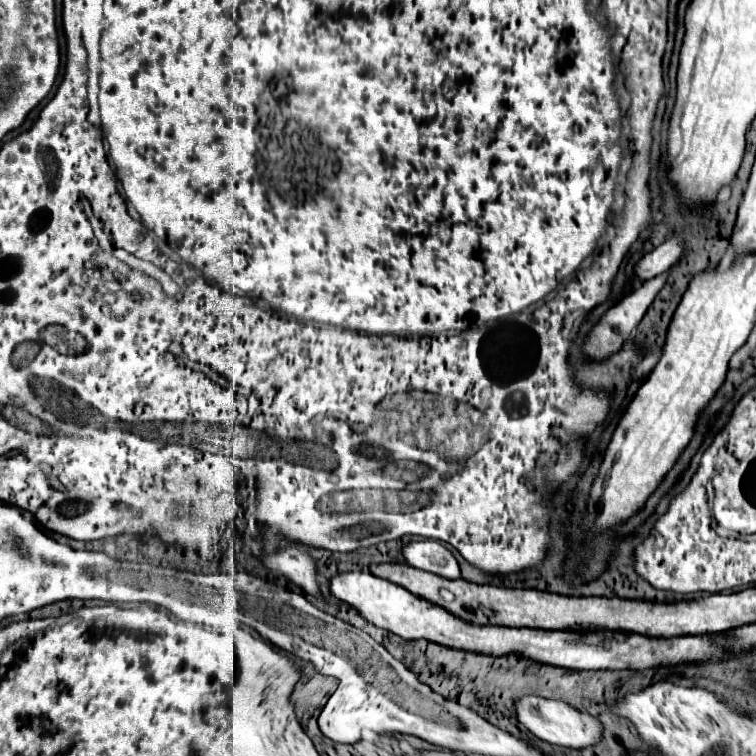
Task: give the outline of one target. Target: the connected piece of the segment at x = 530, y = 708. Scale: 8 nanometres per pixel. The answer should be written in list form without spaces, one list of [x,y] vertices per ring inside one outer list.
[[[529,695],[517,701],[517,719],[519,723],[523,723],[527,731],[537,735],[539,739],[555,743],[555,745],[563,745],[563,747],[585,749],[585,747],[595,747],[603,739],[603,725],[597,717],[581,709],[575,709],[563,701],[551,701],[551,699]]]

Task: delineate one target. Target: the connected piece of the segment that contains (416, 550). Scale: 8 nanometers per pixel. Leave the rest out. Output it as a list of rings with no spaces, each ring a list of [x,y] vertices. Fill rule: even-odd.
[[[433,539],[409,541],[403,545],[401,551],[405,561],[417,569],[425,569],[429,573],[449,577],[449,579],[461,577],[461,571],[453,553]]]

